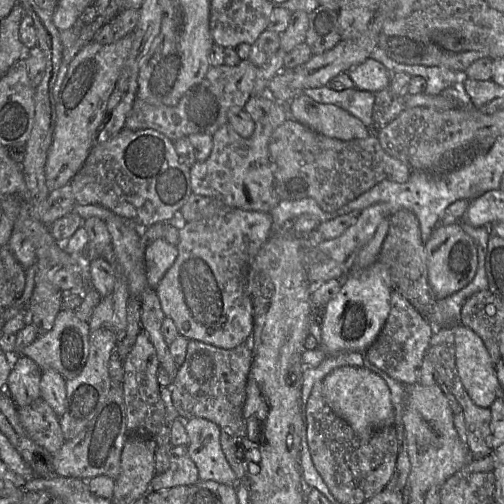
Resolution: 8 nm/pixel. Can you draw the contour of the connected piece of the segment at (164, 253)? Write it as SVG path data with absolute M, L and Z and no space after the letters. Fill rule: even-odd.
M165 238L154 240L145 247L144 262L148 283L155 289L178 256L176 246Z

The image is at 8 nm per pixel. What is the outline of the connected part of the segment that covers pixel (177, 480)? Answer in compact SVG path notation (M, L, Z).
M173 446L169 450L170 466L161 474L155 473L150 483L150 491L160 491L176 486L189 486L199 480L198 469L189 456L187 447Z

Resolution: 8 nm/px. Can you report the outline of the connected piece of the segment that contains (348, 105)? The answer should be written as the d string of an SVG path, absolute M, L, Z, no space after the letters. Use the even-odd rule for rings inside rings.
M329 85L304 89L303 92L319 103L334 104L342 107L360 119L365 126L376 134L377 131L373 125L375 93L360 90L356 87L338 91Z

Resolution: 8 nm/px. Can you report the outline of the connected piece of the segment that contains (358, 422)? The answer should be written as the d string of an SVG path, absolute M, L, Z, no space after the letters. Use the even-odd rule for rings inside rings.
M342 366L323 380L323 395L332 411L345 420L363 440L385 425L393 424L395 410L387 384L365 366Z

